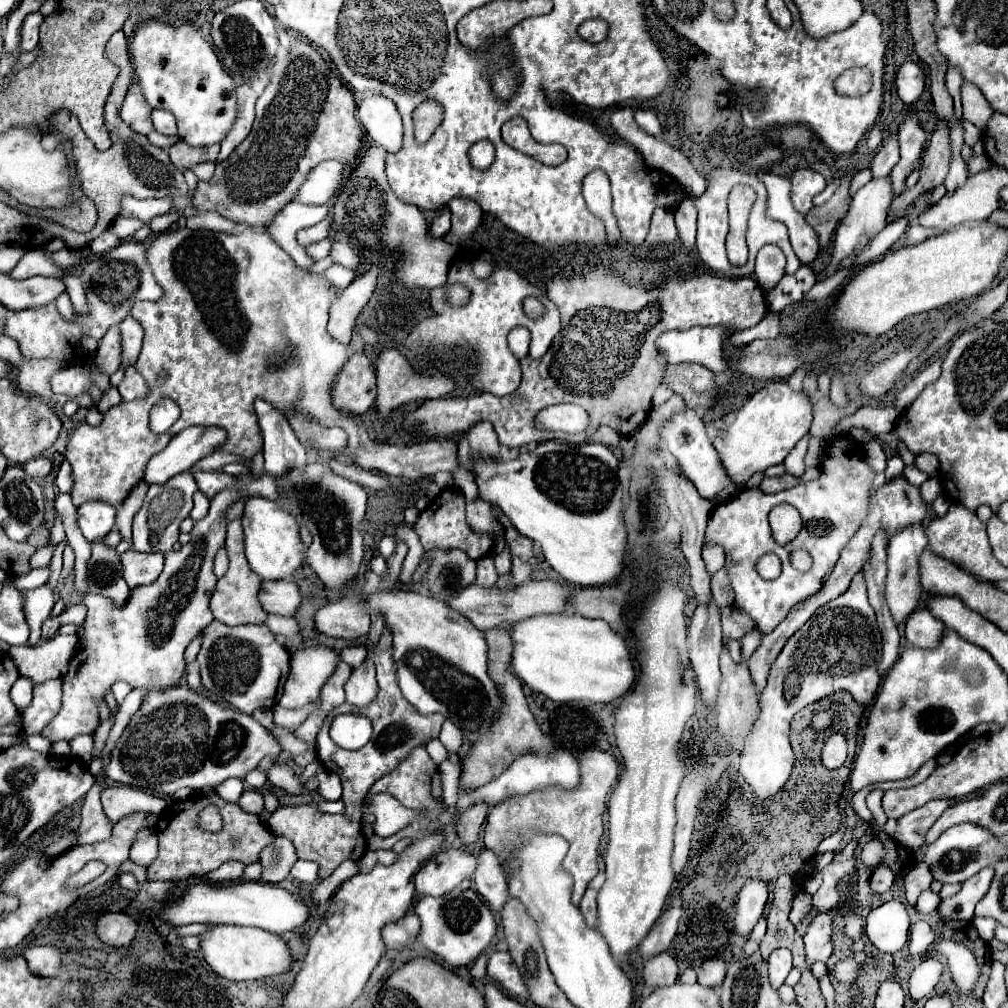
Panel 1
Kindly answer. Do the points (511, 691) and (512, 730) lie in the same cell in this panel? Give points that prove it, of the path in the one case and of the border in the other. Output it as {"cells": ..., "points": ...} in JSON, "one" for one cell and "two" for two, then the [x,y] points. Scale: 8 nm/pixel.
{"cells":"one","points":[[512,711]]}

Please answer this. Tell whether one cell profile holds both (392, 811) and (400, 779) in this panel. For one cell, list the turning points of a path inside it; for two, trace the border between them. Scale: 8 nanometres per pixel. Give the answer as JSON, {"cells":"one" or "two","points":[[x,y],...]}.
{"cells":"two","points":[[368,797],[378,795],[379,793],[388,793],[397,801],[400,801],[404,808],[412,809],[412,812],[420,812],[420,814]]}

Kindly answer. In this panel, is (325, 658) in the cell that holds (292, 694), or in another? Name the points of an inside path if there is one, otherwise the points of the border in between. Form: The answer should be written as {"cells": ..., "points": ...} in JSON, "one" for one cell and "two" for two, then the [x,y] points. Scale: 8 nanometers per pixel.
{"cells":"one","points":[[311,680]]}

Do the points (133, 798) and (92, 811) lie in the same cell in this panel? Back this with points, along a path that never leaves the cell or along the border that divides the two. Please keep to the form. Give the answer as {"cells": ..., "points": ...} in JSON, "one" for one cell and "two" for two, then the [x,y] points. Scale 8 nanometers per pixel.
{"cells":"two","points":[[104,784],[102,786],[102,789],[100,790],[100,800],[102,802],[103,811],[105,815],[109,818],[109,821],[112,821],[116,824]]}

